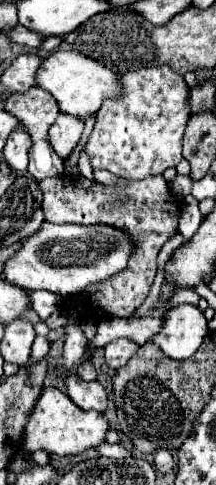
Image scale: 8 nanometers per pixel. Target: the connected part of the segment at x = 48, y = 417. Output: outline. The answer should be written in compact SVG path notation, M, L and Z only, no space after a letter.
M45 388L35 404L33 414L29 416L21 446L27 452L47 450L49 454L59 454L59 456L81 454L87 448L97 448L99 444L103 444L107 432L109 432L109 420L105 414L83 412L61 390Z

